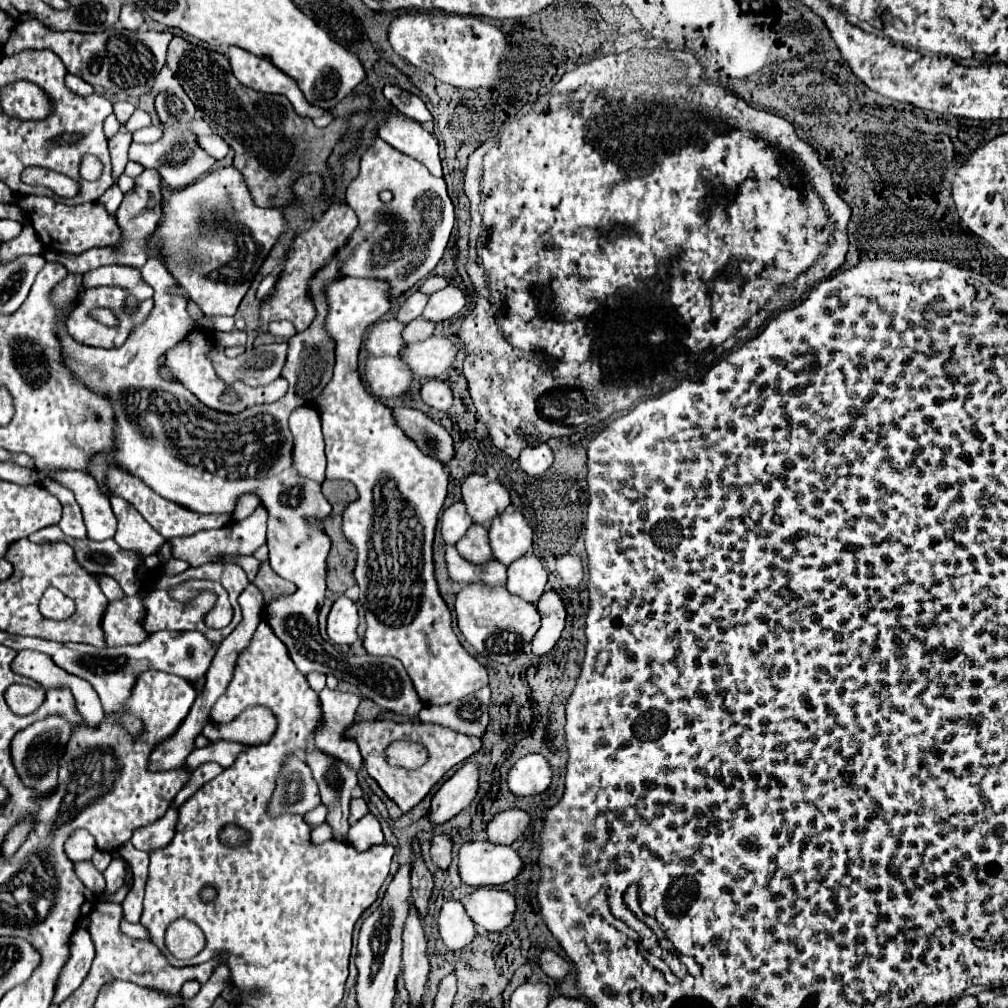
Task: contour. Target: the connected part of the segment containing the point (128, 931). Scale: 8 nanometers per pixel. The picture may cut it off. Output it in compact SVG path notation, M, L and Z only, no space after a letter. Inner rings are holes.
M123 921L121 923L121 929L125 931L125 935L129 935L129 937L145 937L145 939L149 939L149 933L145 933L145 927L143 925L131 925L131 923L127 923L127 921Z

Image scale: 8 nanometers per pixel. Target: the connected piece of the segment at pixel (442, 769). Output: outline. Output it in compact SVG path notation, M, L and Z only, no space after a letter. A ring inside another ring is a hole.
M373 719L373 721L355 721L351 727L345 729L345 737L355 741L367 773L378 783L382 791L394 801L403 813L406 813L419 801L425 799L425 795L433 789L433 785L457 763L461 763L463 759L471 757L473 753L477 753L481 749L481 739L479 737L469 737L463 733L457 733L453 729L445 729L441 725L429 725L429 723L395 723L391 719ZM395 739L411 739L411 741L421 741L425 743L425 747L429 749L429 761L417 769L417 771L407 771L407 769L399 769L391 767L385 761L385 747L395 741Z

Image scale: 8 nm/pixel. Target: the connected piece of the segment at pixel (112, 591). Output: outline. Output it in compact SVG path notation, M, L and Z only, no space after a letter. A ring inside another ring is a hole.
M99 575L97 579L101 579L101 591L105 593L105 597L107 597L109 601L123 597L123 591L121 591L121 587L117 585L117 581L113 581L113 577L107 577L107 575Z

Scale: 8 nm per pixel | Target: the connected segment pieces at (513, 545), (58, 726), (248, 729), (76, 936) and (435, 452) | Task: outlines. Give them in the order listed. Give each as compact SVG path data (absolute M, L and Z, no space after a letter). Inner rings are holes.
M505 509L493 519L489 529L489 541L493 557L503 565L511 565L517 557L525 555L533 547L533 529L517 509Z
M59 713L49 715L33 725L29 725L27 729L23 729L21 733L17 733L11 741L11 757L13 757L13 765L17 767L17 773L21 775L21 781L33 789L35 793L47 795L57 787L57 773L59 773L59 757L69 741L69 737L73 735L73 727L69 725L69 721L65 721L65 717L61 717Z
M249 707L231 723L217 725L209 721L203 727L203 735L207 739L227 739L227 741L237 741L237 743L259 745L259 743L269 741L275 729L277 729L277 719L269 709Z
M77 929L71 937L71 957L59 975L53 1003L63 1003L87 977L95 957L95 945L87 929Z
M399 407L397 423L405 431L405 435L411 437L429 457L435 457L447 465L455 455L451 435L439 423L431 421L425 413L409 407Z

